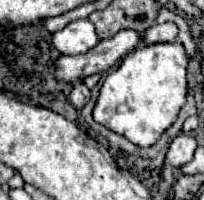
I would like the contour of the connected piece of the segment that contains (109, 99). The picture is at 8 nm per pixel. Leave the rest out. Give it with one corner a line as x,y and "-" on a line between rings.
158,42
134,48
122,58
120,66
106,76
94,108
94,120
110,128
112,132
126,136
136,146
152,146
162,136
162,132
174,124
178,110
186,102
186,88
188,88
186,68
188,68
188,54
182,42

